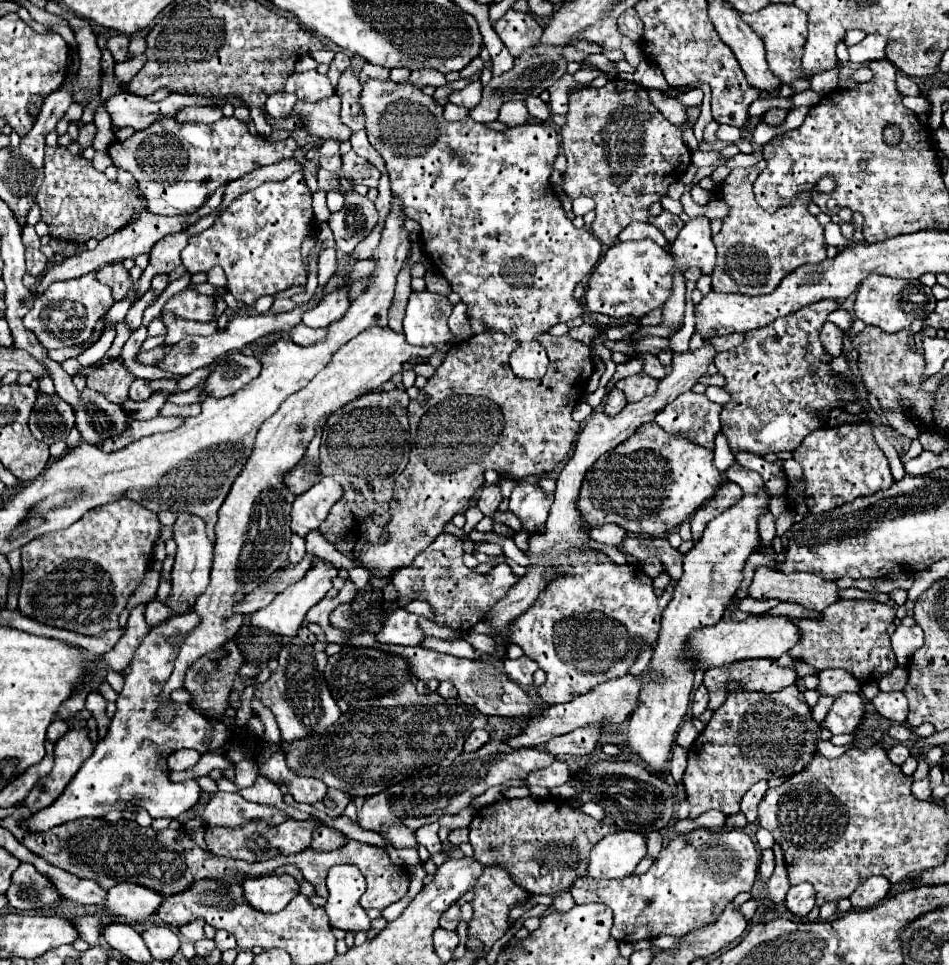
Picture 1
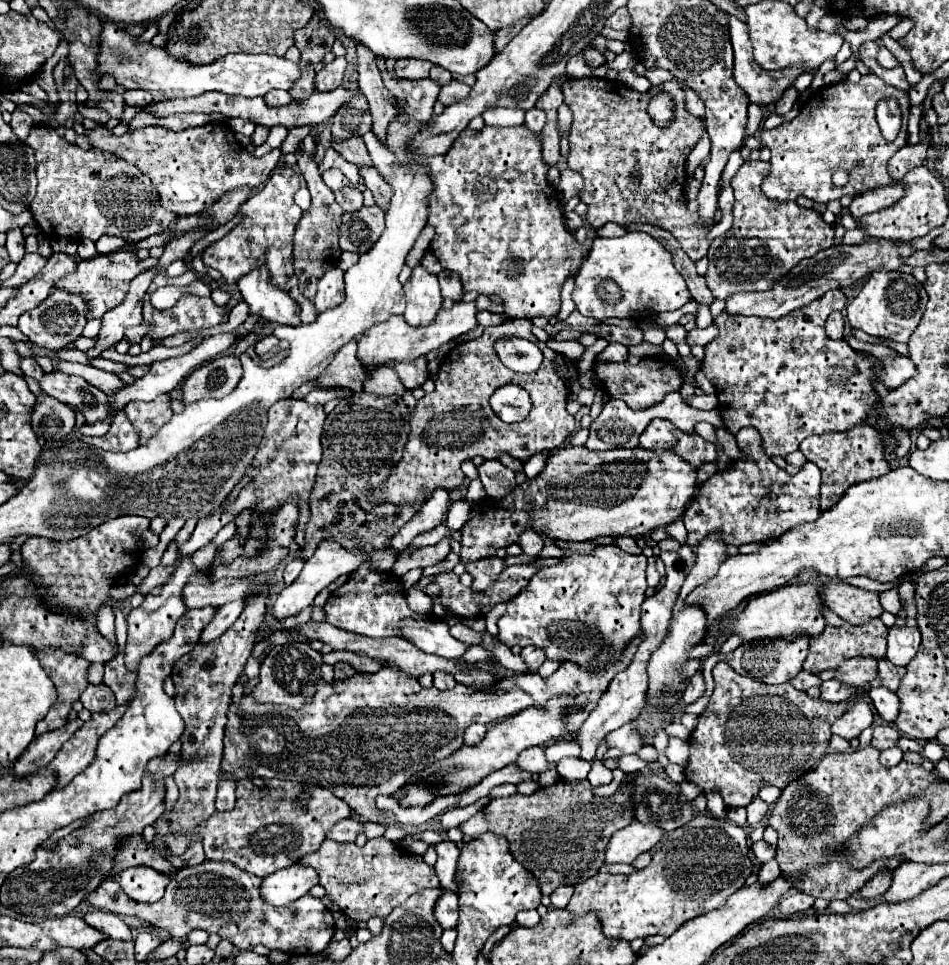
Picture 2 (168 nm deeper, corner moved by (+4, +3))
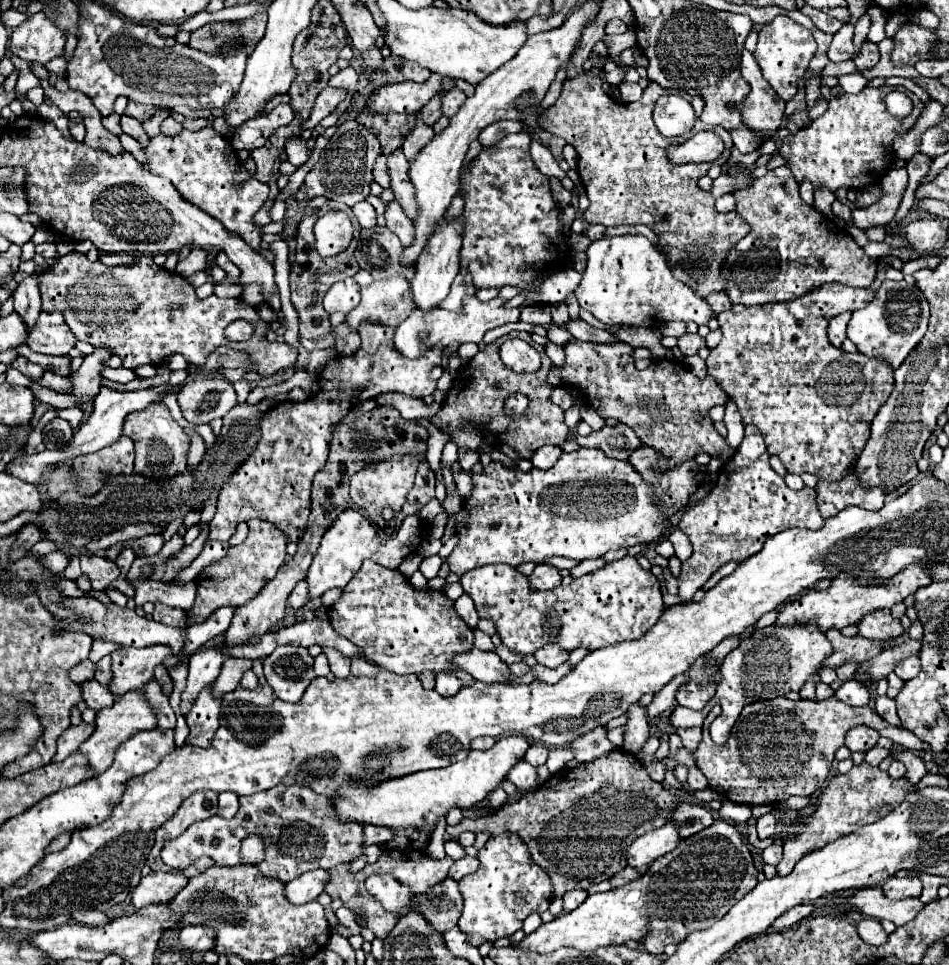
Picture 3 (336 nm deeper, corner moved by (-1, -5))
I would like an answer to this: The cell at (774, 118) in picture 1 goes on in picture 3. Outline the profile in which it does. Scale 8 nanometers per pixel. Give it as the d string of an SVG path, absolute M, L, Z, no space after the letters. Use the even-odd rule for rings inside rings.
M800 89L788 103L786 103L786 115L792 115L798 109L804 109L806 101L804 101L804 89Z

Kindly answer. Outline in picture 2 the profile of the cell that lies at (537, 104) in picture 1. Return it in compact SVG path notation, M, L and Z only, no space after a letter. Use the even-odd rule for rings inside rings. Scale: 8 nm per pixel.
M533 107L533 109L529 109L529 111L527 111L525 123L527 123L527 127L529 127L529 129L539 131L539 129L543 129L543 125L545 125L545 113L543 113L541 109Z

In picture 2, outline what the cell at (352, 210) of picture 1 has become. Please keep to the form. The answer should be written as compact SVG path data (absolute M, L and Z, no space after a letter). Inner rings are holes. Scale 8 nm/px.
M363 205L359 211L343 213L339 237L341 249L355 253L365 253L367 249L371 249L371 245L379 239L381 231L385 229L383 215L385 213L377 205Z

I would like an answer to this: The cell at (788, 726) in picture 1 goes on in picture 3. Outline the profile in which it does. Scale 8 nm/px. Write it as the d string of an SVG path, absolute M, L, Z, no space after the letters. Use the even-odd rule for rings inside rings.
M780 697L746 705L732 727L730 739L724 745L716 745L708 733L710 723L718 715L720 707L716 705L702 725L704 739L698 745L694 757L698 769L708 779L710 789L716 791L722 799L734 803L774 805L794 795L810 797L824 785L834 761L834 753L844 745L844 735L856 725L868 725L882 737L892 739L896 745L904 745L904 749L930 751L928 743L922 743L904 727L886 723L880 715L874 713L872 707L852 707L838 701L836 697L826 701L790 701Z

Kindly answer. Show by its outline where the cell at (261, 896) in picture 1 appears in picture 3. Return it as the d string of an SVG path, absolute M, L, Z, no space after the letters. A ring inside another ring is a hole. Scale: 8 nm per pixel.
M322 869L308 871L300 875L298 879L286 883L286 899L294 905L304 905L308 901L314 901L330 881L330 873Z

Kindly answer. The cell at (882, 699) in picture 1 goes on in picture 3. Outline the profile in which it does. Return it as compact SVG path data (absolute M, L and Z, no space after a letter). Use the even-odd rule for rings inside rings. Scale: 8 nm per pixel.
M878 697L876 699L876 713L886 719L890 725L900 725L900 719L898 719L898 713L896 713L896 703L894 699L890 697Z

